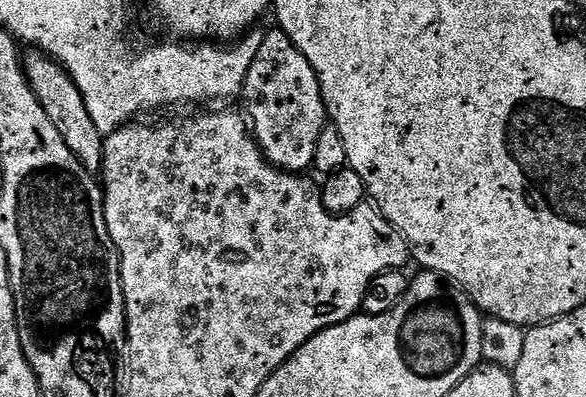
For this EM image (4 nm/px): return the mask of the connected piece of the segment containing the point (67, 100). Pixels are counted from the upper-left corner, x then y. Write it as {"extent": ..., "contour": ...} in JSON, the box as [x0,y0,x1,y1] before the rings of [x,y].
{"extent":[24,50,106,173],"contour":[[[37,50],[25,53],[24,67],[40,106],[44,106],[44,114],[48,114],[48,119],[52,121],[52,126],[56,126],[60,138],[64,138],[64,146],[76,154],[78,161],[90,173],[101,173],[106,142],[102,132],[96,130],[96,122],[92,122],[88,115],[88,106],[84,106],[84,98],[80,90],[76,90],[76,82],[72,82],[70,75],[54,59]]]}

